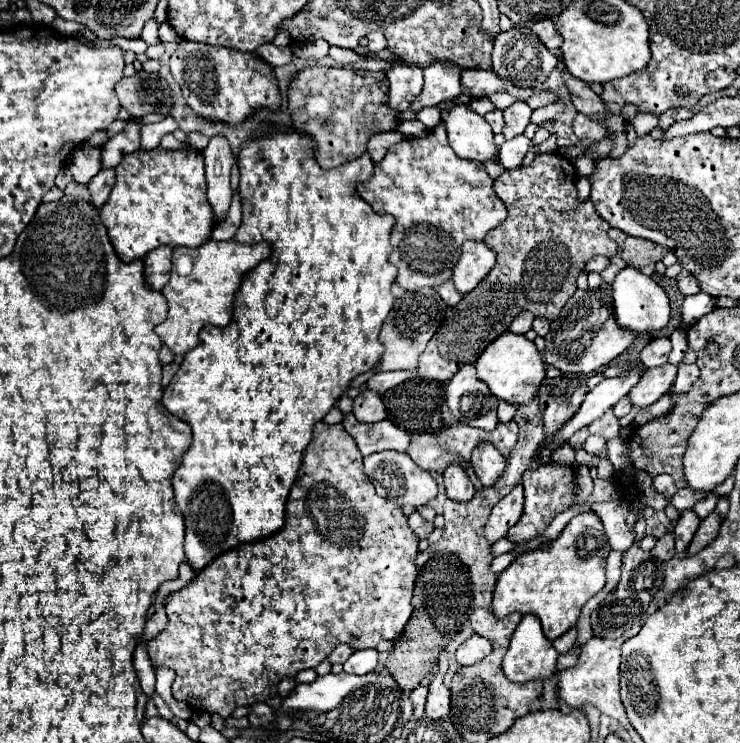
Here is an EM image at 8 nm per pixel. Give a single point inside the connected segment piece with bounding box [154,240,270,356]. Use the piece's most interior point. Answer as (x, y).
(202, 284)

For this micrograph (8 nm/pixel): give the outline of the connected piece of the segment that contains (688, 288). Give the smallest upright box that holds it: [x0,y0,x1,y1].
[678,276,700,296]

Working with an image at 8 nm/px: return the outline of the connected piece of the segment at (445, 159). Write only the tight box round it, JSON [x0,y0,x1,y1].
[356,122,508,290]

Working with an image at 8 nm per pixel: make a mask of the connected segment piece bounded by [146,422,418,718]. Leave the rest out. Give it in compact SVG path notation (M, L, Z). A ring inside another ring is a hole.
M318 422L312 432L312 442L304 450L304 460L298 470L298 478L290 490L288 502L286 502L286 522L284 528L278 530L276 534L268 536L266 540L258 542L246 542L240 544L222 556L216 556L200 574L182 590L176 590L166 596L164 600L164 610L168 616L168 626L150 642L146 642L148 656L154 666L164 666L172 668L176 672L174 684L172 684L172 694L176 700L186 702L192 710L198 712L216 712L222 718L228 718L234 708L238 706L248 706L254 702L266 702L268 698L274 698L278 694L278 684L284 676L294 678L296 672L306 670L306 668L316 668L338 644L346 642L354 650L362 648L376 648L378 642L382 640L394 640L406 626L410 614L412 614L412 590L414 590L414 580L416 580L416 564L414 558L418 554L418 540L412 534L412 530L406 524L406 516L400 512L398 504L392 504L384 498L380 498L368 480L368 476L362 470L362 456L360 450L356 448L356 442L348 432L344 432L342 424L328 426L324 422Z

